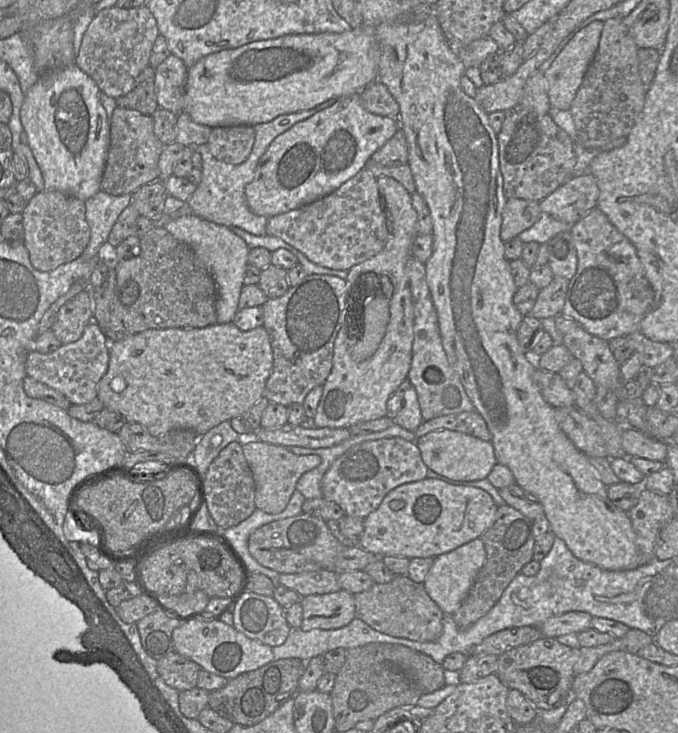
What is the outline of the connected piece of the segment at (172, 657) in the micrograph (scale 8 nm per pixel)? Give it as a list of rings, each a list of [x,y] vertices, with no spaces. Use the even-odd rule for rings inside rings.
[[[172,652],[157,660],[159,676],[165,683],[178,691],[190,690],[197,687],[200,667],[199,664]]]

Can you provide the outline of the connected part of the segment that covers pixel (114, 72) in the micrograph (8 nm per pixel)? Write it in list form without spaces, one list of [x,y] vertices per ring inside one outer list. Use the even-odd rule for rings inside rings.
[[[116,6],[98,12],[86,30],[75,64],[91,77],[99,89],[108,97],[117,99],[129,93],[139,74],[149,65],[152,47],[159,35],[157,22],[146,7],[121,9]]]

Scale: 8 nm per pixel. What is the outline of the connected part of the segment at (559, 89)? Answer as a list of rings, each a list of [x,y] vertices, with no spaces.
[[[596,20],[578,31],[561,50],[549,69],[544,73],[547,83],[549,103],[552,108],[570,110],[586,71],[598,49],[603,27],[604,22]]]

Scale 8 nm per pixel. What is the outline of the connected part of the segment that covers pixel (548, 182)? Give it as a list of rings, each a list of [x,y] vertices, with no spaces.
[[[523,106],[505,112],[505,121],[497,135],[505,195],[508,199],[541,201],[573,176],[577,162],[574,143],[550,114],[540,115]]]

